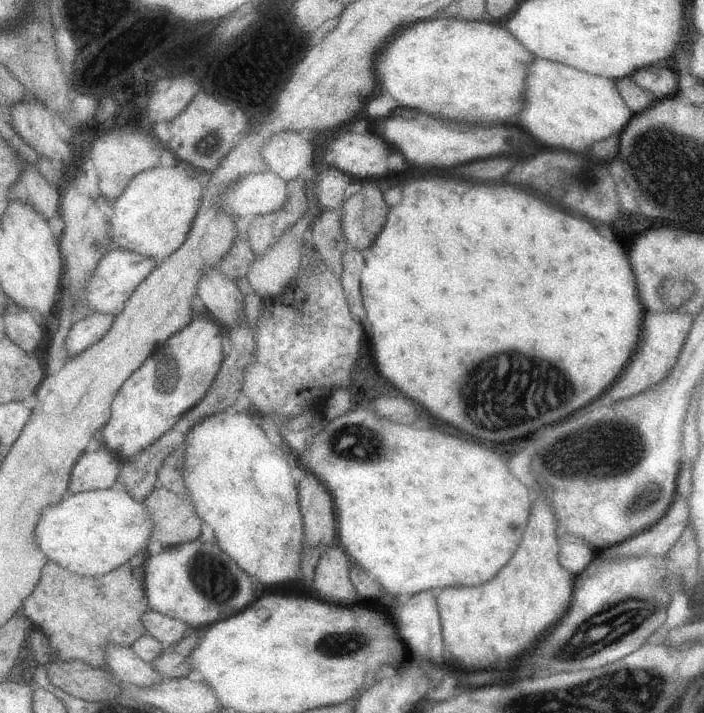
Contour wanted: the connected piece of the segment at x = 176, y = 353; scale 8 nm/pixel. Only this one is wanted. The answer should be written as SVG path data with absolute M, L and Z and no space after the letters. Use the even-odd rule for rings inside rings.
M207 314L195 318L189 328L169 338L115 396L113 416L103 430L103 444L111 448L111 452L135 460L141 452L157 444L161 436L171 432L189 410L207 398L227 356L223 352L223 326L215 318L207 320L205 316Z

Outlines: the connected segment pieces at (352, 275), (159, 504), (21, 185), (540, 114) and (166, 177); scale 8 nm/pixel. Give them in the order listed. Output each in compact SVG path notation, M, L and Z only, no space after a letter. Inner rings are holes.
M349 244L349 250L345 254L345 272L341 276L341 282L345 286L345 292L349 296L351 302L351 310L355 312L355 316L359 318L367 318L363 304L363 270L367 266L367 258L363 254L365 250L357 250L353 244Z
M157 486L145 500L145 506L157 520L153 542L161 542L165 548L191 544L201 538L203 518L191 498L183 498L177 492Z
M25 164L25 172L23 172L21 180L11 190L11 200L21 200L21 202L33 206L37 212L41 212L53 226L53 232L59 238L59 242L63 240L67 224L65 224L63 212L61 212L61 194L57 188L53 188L45 180L45 176L39 172L39 166Z
M539 58L531 66L529 100L519 122L537 140L541 140L541 148L591 156L595 144L613 136L621 136L631 118L633 112L623 102L617 80Z
M177 164L175 168L155 168L135 176L125 190L125 194L111 204L109 220L113 224L111 236L115 248L125 248L141 252L155 260L167 260L177 252L193 232L195 220L203 204L203 184L197 174L191 176L187 164Z

